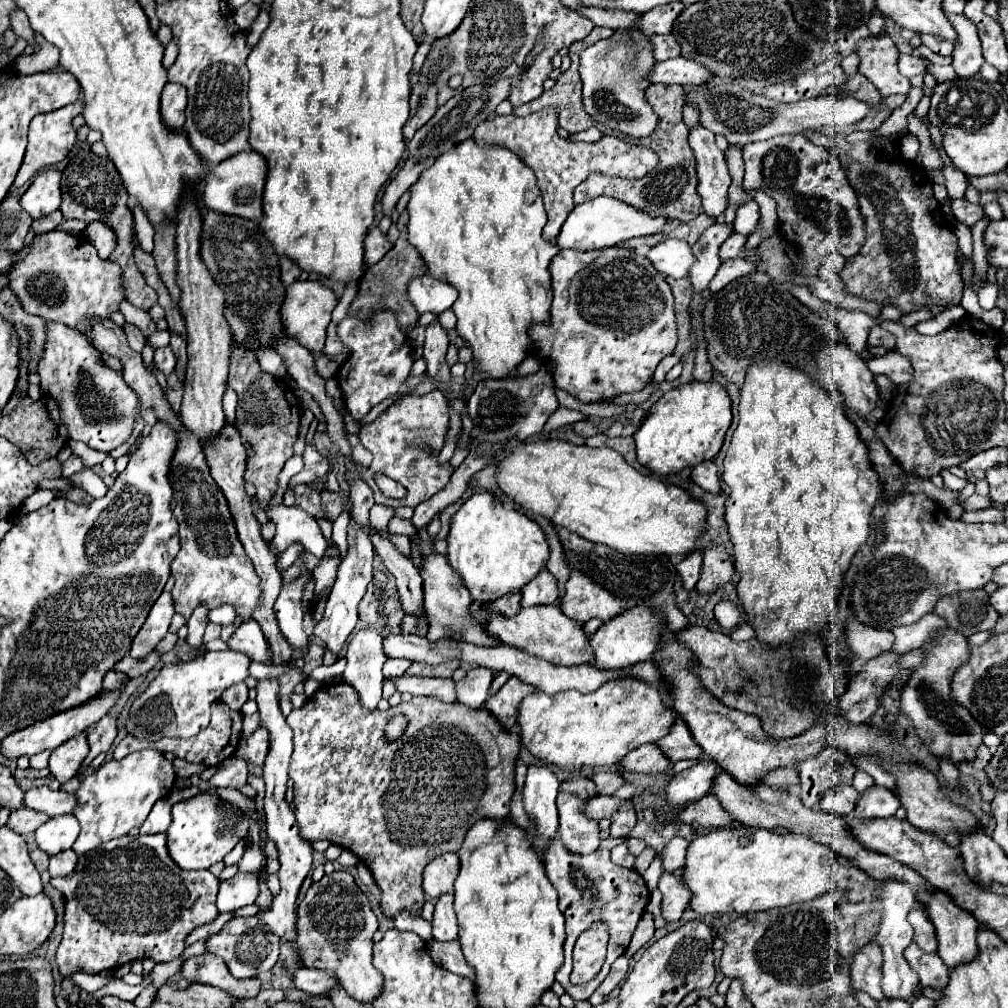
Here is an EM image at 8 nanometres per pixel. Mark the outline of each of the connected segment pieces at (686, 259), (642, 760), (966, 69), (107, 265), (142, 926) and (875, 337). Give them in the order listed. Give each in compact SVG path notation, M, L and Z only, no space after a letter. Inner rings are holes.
M666 239L648 251L652 265L666 277L682 279L688 275L694 259L688 243L680 239Z
M652 743L642 745L628 755L622 757L620 767L630 773L644 773L644 775L656 775L662 773L669 765L670 760Z
M948 15L948 21L952 23L958 39L956 39L956 49L954 49L954 71L960 77L974 77L984 63L982 49L980 49L980 39L976 33L976 25L964 17L964 15Z
M64 231L36 235L30 251L10 267L8 287L26 313L76 327L84 333L90 331L86 315L108 317L124 301L120 267L108 259L100 259L96 247L86 237Z
M138 835L112 839L98 849L82 855L78 859L72 877L50 879L50 885L64 897L64 939L56 953L56 963L60 973L66 977L76 971L98 973L102 969L118 969L134 959L152 959L154 963L166 963L180 959L186 943L184 939L206 923L218 917L216 893L218 879L210 871L180 871L172 859L168 859L168 849L164 847L166 835Z
M874 325L870 329L870 335L868 335L868 343L870 345L884 345L888 347L890 351L894 351L894 343L896 343L896 337L892 333L888 333L886 329L882 329L880 325Z

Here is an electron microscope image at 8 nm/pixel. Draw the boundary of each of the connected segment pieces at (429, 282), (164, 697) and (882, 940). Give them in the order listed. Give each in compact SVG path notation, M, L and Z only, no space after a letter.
M422 275L420 279L412 279L408 297L412 299L418 313L430 311L440 315L442 311L450 309L452 303L458 299L458 291L438 279L432 279L432 275Z
M208 651L188 663L166 665L150 687L132 703L126 719L126 731L138 739L158 741L164 737L188 739L198 735L210 723L210 705L234 683L244 681L250 673L252 657L240 651Z
M884 883L882 889L876 891L880 895L880 907L882 907L882 921L880 921L880 931L876 935L876 943L882 945L884 953L884 979L882 979L882 991L888 999L904 999L904 1001L914 1001L920 995L920 979L916 971L910 969L908 961L904 959L904 949L912 943L912 925L906 921L908 913L914 909L914 895L910 887L904 887L904 883Z

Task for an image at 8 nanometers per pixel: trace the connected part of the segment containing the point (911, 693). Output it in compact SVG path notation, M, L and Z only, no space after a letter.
M946 629L940 639L934 639L932 645L922 647L926 651L926 663L924 667L918 667L908 685L904 687L900 695L900 709L914 721L916 733L922 737L922 741L930 747L930 751L938 757L952 755L952 761L958 765L962 759L974 759L976 747L982 745L986 729L964 711L964 707L956 705L956 701L950 697L950 683L954 671L968 661L968 643L966 637L958 631Z

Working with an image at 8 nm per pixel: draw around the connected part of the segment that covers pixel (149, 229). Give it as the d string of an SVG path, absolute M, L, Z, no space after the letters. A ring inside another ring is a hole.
M134 207L132 211L134 211L134 219L136 219L134 229L136 229L138 243L146 253L152 253L152 249L154 249L154 241L152 241L154 239L154 227L148 223L148 217L144 215L142 207Z

